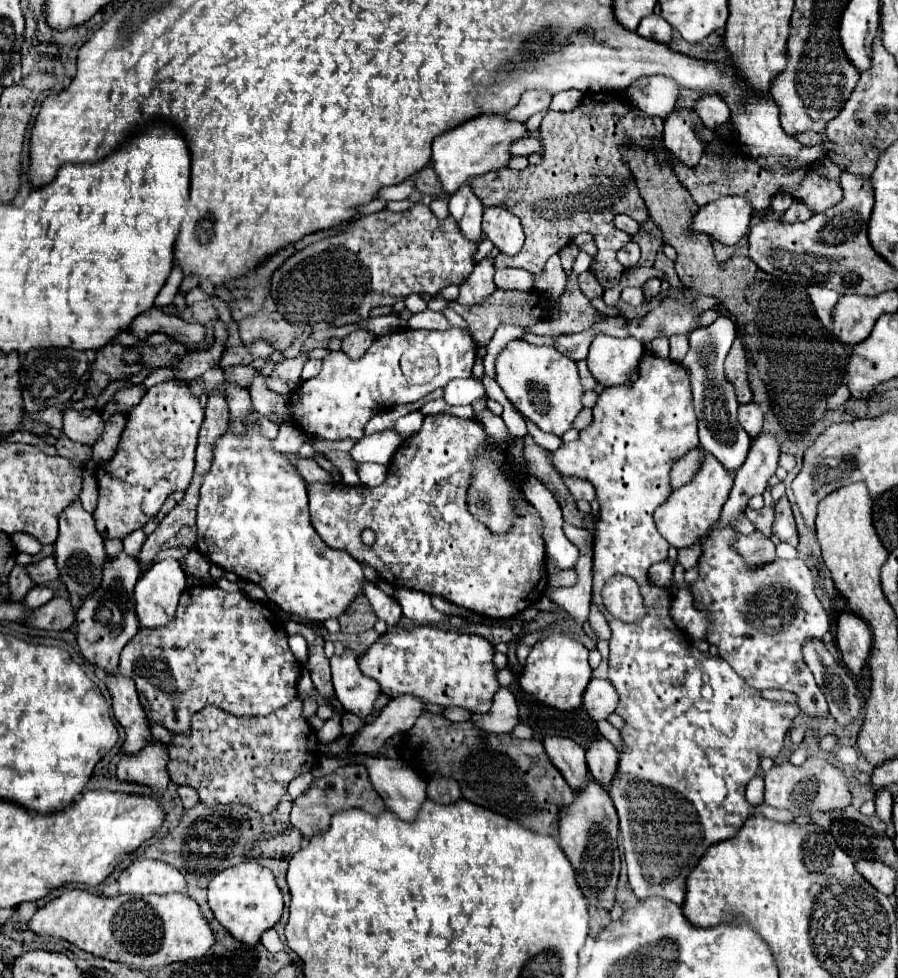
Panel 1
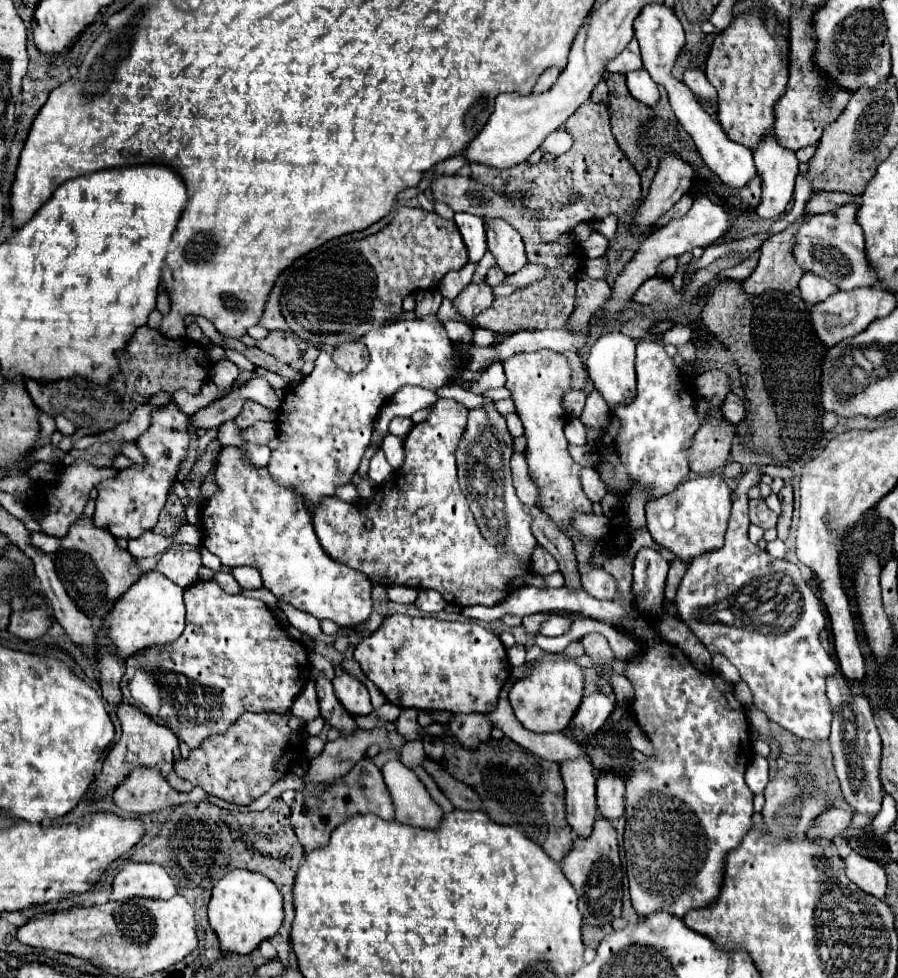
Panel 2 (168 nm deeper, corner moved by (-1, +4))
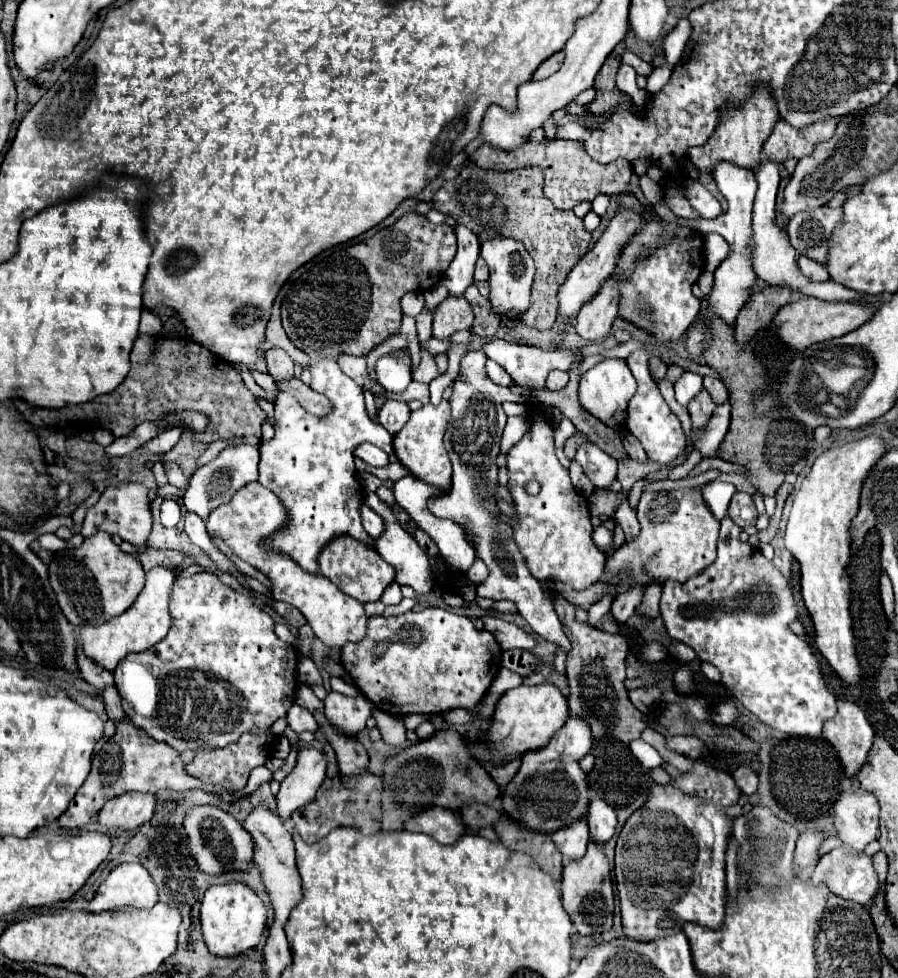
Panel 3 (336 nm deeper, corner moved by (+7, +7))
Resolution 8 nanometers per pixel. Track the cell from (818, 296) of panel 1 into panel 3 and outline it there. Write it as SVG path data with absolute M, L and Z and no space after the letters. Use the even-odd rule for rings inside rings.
M800 256L798 258L798 268L802 270L802 274L810 280L810 282L828 282L830 280L830 274L824 266L816 264L814 260L808 260L806 256Z

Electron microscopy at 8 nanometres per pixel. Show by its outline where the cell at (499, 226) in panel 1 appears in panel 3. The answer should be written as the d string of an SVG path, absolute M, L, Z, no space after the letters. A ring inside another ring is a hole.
M492 238L482 242L482 258L490 266L490 304L508 326L512 326L514 314L524 312L530 306L530 286L534 276L534 262L524 244L514 238Z

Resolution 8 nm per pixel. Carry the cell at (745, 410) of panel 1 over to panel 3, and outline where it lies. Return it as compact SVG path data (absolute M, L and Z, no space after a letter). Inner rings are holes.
M704 376L704 388L710 392L710 396L712 396L712 400L714 400L716 404L728 402L728 390L726 390L726 386L722 384L722 380L712 378L712 376Z

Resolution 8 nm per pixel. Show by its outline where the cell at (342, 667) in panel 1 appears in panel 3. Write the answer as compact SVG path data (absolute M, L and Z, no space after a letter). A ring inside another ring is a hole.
M330 690L324 698L324 714L328 714L328 720L332 720L336 728L354 736L364 730L370 718L370 702L362 694L352 698Z

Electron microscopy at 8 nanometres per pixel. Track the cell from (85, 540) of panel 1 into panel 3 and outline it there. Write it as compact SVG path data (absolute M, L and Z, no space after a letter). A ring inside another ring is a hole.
M96 532L84 538L80 546L56 552L48 564L48 578L58 606L74 626L96 626L118 616L132 606L144 586L144 570L138 558L122 552L106 532Z

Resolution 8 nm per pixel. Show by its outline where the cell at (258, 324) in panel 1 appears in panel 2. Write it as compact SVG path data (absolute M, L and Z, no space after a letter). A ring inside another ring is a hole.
M274 331L266 339L258 341L258 349L274 355L278 361L282 361L286 365L292 365L294 361L300 359L300 349L298 349L294 337L290 333L282 333L282 331Z

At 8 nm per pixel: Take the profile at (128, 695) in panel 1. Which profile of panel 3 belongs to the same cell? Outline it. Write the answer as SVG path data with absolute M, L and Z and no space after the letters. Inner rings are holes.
M118 722L116 734L92 758L92 770L90 770L86 782L80 786L80 790L76 792L68 810L58 820L60 820L60 826L64 826L64 828L84 828L86 822L92 820L100 812L100 808L106 804L106 800L110 800L112 796L118 796L120 792L130 792L130 790L156 794L158 790L166 790L166 788L170 788L170 790L200 788L205 792L217 793L223 800L232 802L235 798L251 795L262 784L273 779L273 773L265 766L257 767L251 773L253 775L249 776L245 788L238 792L230 792L213 784L203 784L200 780L184 774L184 762L180 760L178 752L170 744L162 744L160 740L150 738L142 728L136 728L132 722L122 722L122 724ZM122 752L124 752L124 768L122 768Z

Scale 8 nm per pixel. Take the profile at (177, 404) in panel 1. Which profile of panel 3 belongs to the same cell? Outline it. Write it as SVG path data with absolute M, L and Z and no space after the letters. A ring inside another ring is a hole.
M114 482L102 492L100 500L88 510L82 524L82 536L92 536L98 530L108 532L110 536L118 534L122 540L136 544L140 552L144 552L150 528L152 528L152 512L150 512L148 488L140 482Z

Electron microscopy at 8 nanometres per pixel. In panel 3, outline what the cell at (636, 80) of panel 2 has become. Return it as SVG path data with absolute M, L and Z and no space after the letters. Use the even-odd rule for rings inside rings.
M622 64L618 74L616 74L616 86L624 92L624 94L634 94L638 90L636 86L636 70L628 64Z

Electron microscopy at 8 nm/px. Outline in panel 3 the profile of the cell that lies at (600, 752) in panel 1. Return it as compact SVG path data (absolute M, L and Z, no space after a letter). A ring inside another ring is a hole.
M592 798L588 806L588 826L590 826L592 840L606 844L614 836L616 808L600 798Z

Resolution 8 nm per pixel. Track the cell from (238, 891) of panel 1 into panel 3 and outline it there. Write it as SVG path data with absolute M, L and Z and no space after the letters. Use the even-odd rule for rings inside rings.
M242 882L214 884L204 892L200 906L200 922L202 934L208 950L214 956L236 956L248 948L256 948L262 932L266 930L268 912L260 896Z

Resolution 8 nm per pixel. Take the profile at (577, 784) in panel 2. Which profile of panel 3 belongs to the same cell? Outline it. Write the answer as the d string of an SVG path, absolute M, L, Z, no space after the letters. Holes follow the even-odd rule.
M582 816L580 820L558 828L552 834L552 840L556 842L556 846L560 848L562 856L566 860L576 860L580 856L584 856L586 846L590 842L590 832L588 832L588 824L586 824L586 816Z

